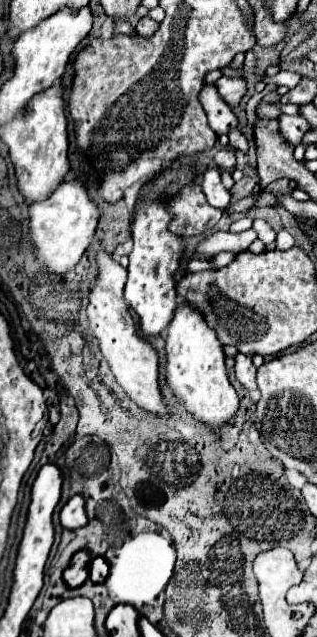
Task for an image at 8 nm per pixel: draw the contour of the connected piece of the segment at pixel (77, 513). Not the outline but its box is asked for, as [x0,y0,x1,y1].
[59,495,87,529]

